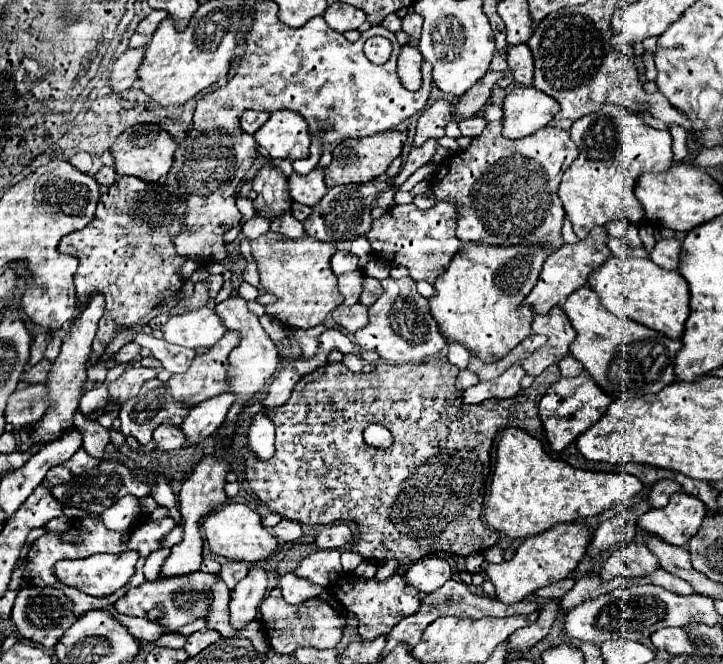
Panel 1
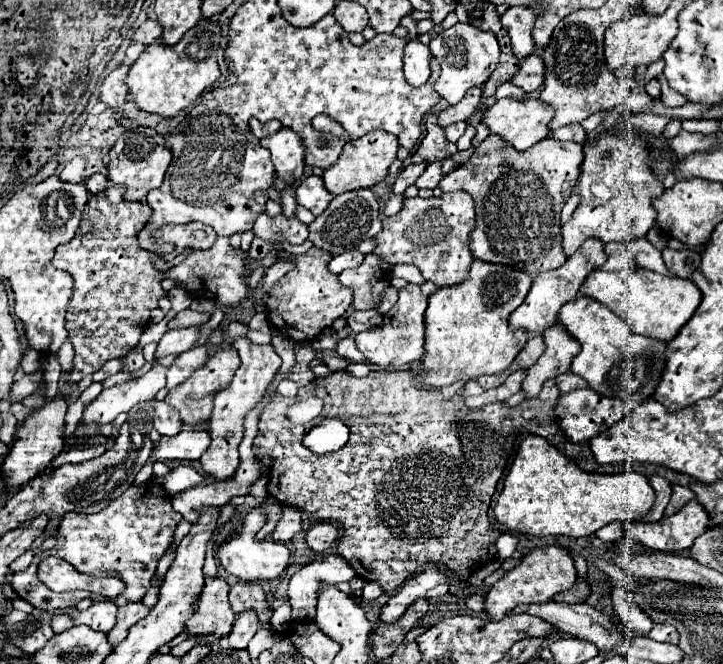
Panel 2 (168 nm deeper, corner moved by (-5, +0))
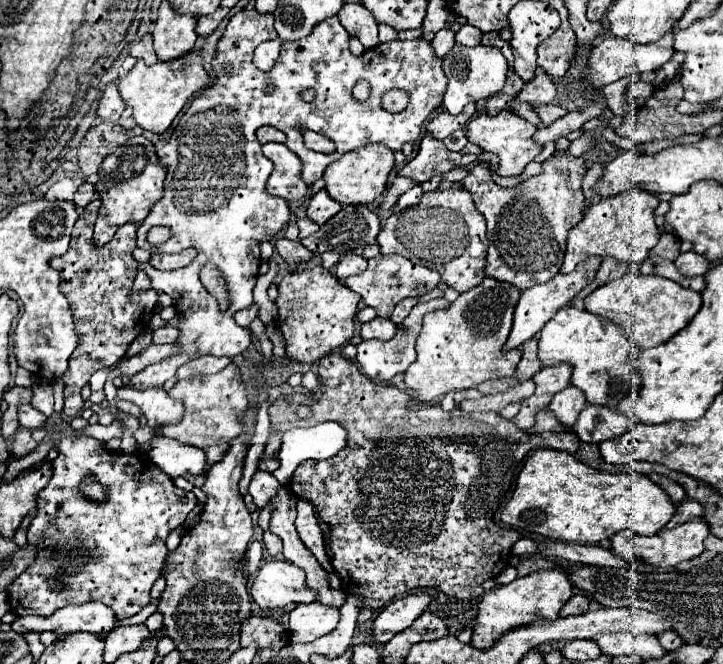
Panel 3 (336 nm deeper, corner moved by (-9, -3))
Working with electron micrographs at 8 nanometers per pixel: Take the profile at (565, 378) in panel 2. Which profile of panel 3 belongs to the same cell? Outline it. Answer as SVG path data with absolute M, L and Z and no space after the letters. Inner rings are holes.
M569 384L567 388L563 388L561 392L557 392L549 404L549 410L553 410L553 414L557 416L557 420L565 426L573 426L579 412L587 406L587 398L581 390L577 390L573 384Z

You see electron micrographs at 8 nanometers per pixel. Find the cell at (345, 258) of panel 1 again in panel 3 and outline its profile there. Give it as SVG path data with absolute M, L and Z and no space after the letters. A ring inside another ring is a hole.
M345 254L339 264L337 264L337 278L339 280L345 280L347 276L353 276L353 274L361 274L367 266L367 260L359 254Z

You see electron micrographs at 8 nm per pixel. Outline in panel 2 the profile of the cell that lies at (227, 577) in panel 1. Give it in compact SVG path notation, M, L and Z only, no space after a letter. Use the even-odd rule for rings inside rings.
M237 583L231 587L229 591L229 603L235 615L241 615L245 609L253 609L259 617L261 627L271 629L271 615L273 611L269 609L267 601L265 601L265 593L261 589L259 583Z

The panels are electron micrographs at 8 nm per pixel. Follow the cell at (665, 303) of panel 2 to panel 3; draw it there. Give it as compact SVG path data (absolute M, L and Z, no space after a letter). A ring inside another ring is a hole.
M625 274L593 290L585 298L585 310L619 324L639 350L659 346L683 330L701 308L701 294L679 286L673 280L643 274Z

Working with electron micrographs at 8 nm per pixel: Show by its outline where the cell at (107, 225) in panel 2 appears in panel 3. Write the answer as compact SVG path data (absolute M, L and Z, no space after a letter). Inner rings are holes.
M93 200L85 212L79 216L79 220L73 226L73 234L71 234L71 246L67 250L65 256L59 258L51 258L51 266L55 270L59 270L61 274L61 292L67 296L69 306L71 306L71 314L75 320L75 330L79 334L79 342L75 352L69 358L69 368L63 374L63 382L65 382L65 408L63 412L67 416L77 416L79 410L83 408L83 398L81 398L81 388L89 382L91 374L99 368L105 366L115 366L127 352L129 344L149 328L153 310L157 306L157 292L155 290L147 290L147 292L135 292L131 294L131 284L133 278L137 274L137 260L133 258L133 250L135 250L135 232L137 232L137 224L127 222L123 226L119 226L117 234L113 236L111 242L107 242L105 246L95 246L93 244L93 222L97 218L101 200Z

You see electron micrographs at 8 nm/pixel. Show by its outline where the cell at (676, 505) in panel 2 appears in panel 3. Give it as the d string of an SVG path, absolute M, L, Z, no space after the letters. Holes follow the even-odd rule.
M685 498L681 504L677 504L677 510L675 510L675 514L671 516L671 520L667 522L667 526L665 526L665 528L675 528L675 526L679 526L679 524L687 522L689 518L699 518L701 514L703 514L701 504L699 504L697 500Z

